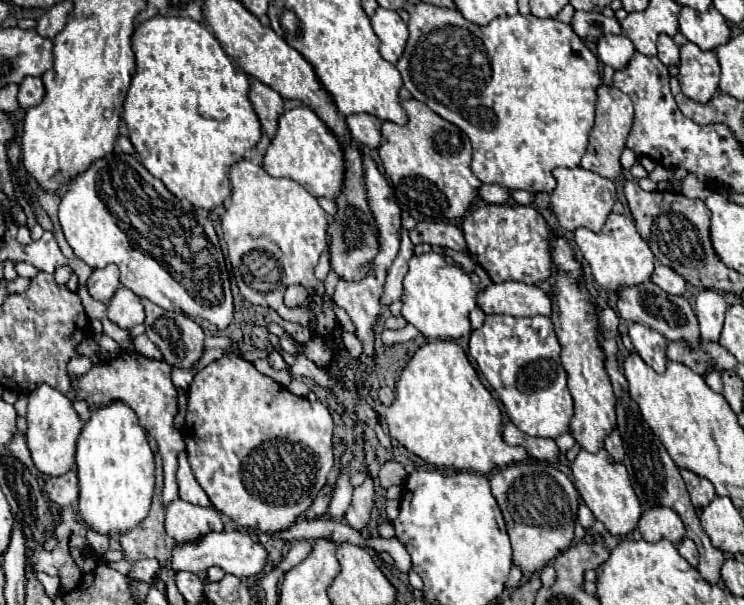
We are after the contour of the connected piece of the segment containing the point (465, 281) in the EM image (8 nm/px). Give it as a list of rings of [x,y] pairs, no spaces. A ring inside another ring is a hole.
[[[427,252],[421,256],[411,256],[409,272],[403,280],[403,294],[401,294],[401,316],[413,324],[425,338],[439,340],[439,338],[459,338],[471,332],[469,312],[477,306],[475,294],[479,286],[471,282],[471,278],[459,268],[445,260],[439,252]]]

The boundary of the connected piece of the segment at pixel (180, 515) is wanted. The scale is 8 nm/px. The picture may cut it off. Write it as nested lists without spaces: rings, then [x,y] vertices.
[[[181,498],[165,506],[165,530],[177,542],[189,542],[197,534],[207,534],[209,530],[223,530],[223,518],[213,508],[203,508],[189,504]]]

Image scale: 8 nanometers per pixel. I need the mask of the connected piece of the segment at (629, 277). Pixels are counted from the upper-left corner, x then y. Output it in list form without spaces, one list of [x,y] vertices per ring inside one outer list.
[[[611,212],[601,232],[593,232],[589,228],[575,230],[575,244],[581,248],[585,260],[589,262],[597,284],[605,290],[617,290],[619,286],[633,286],[641,282],[649,282],[651,272],[655,268],[655,256],[647,242],[639,236],[633,218],[625,214]]]

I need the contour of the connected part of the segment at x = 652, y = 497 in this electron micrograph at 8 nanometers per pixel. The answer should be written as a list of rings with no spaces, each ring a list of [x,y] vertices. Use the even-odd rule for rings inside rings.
[[[623,394],[623,398],[617,400],[617,426],[621,430],[621,438],[625,442],[625,452],[627,452],[627,458],[623,460],[623,464],[625,464],[627,472],[629,472],[631,486],[633,486],[641,506],[643,508],[667,506],[667,508],[671,508],[671,510],[675,510],[679,514],[679,518],[685,524],[685,536],[691,538],[697,544],[697,550],[699,550],[697,570],[701,572],[701,576],[707,582],[717,584],[719,582],[719,570],[721,570],[721,566],[725,562],[725,556],[723,556],[721,550],[717,550],[711,544],[711,540],[703,532],[703,528],[699,524],[699,518],[697,518],[697,512],[695,512],[695,508],[693,508],[693,504],[689,500],[689,494],[685,490],[685,482],[683,482],[683,478],[679,474],[677,464],[671,460],[665,446],[661,446],[659,438],[649,430],[649,426],[645,426],[645,420],[641,418],[641,414],[637,410],[637,404],[629,398],[629,394]]]

